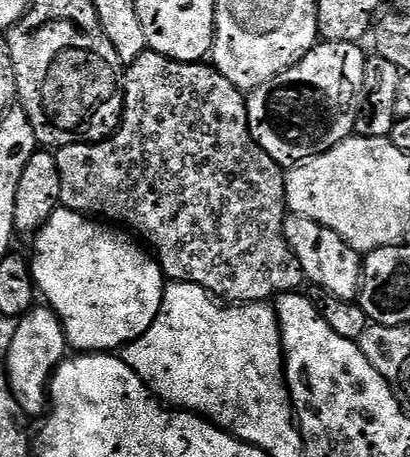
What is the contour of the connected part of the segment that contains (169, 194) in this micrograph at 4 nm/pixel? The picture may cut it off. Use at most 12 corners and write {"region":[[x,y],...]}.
{"region":[[207,62],[131,66],[60,205],[235,306],[305,284],[287,177]]}

